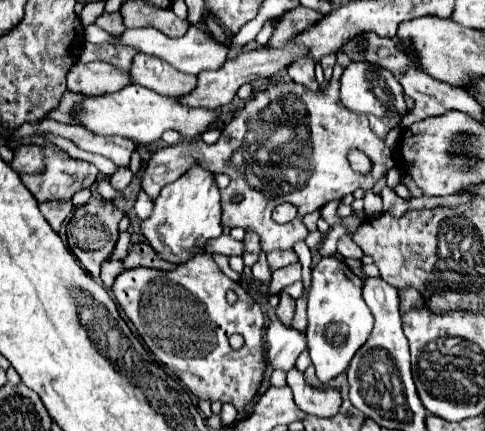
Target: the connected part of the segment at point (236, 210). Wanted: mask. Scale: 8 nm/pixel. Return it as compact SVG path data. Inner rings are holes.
M336 62L328 86L316 94L300 94L300 84L296 82L268 86L264 94L260 92L248 100L248 104L226 126L220 140L212 146L202 140L186 140L176 146L160 148L144 166L140 188L156 200L156 194L160 194L166 184L174 182L190 166L200 162L206 170L214 174L224 172L232 180L222 198L222 226L244 228L246 232L258 234L260 246L266 254L272 250L292 250L296 242L308 236L308 228L302 222L306 214L320 210L330 200L344 198L356 188L372 188L374 182L396 164L392 148L388 150L384 140L372 134L368 118L342 108L338 90L343 71L344 68ZM260 148L270 150L268 158L274 162L274 176L260 176ZM350 150L360 150L370 158L372 170L368 174L352 170L348 162ZM236 196L240 196L240 202L234 202ZM282 202L294 204L298 216L280 226L270 214Z

